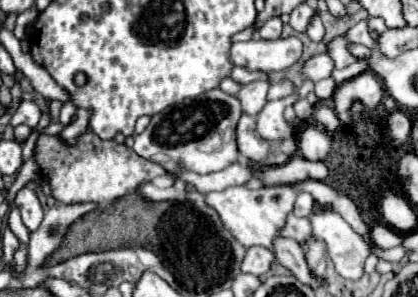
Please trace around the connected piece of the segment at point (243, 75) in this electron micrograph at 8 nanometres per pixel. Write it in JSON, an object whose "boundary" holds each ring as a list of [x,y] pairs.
{"boundary":[[[235,66],[235,68],[231,70],[231,78],[237,80],[237,82],[241,82],[241,84],[247,84],[247,82],[253,82],[253,80],[259,80],[259,78],[267,80],[267,74],[261,74],[261,72],[249,72],[249,70],[245,70],[245,68]]]}

